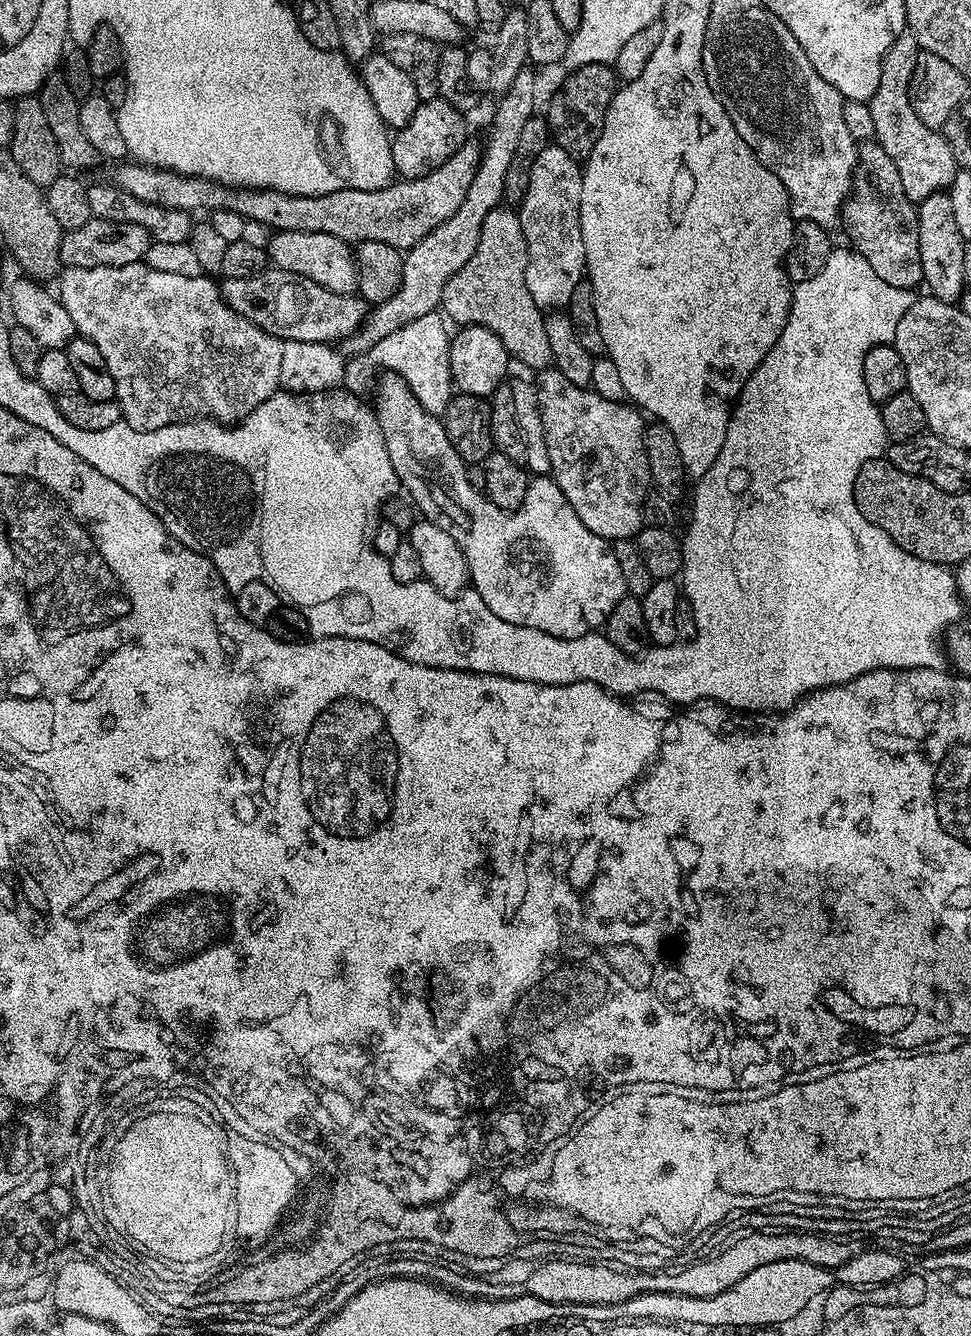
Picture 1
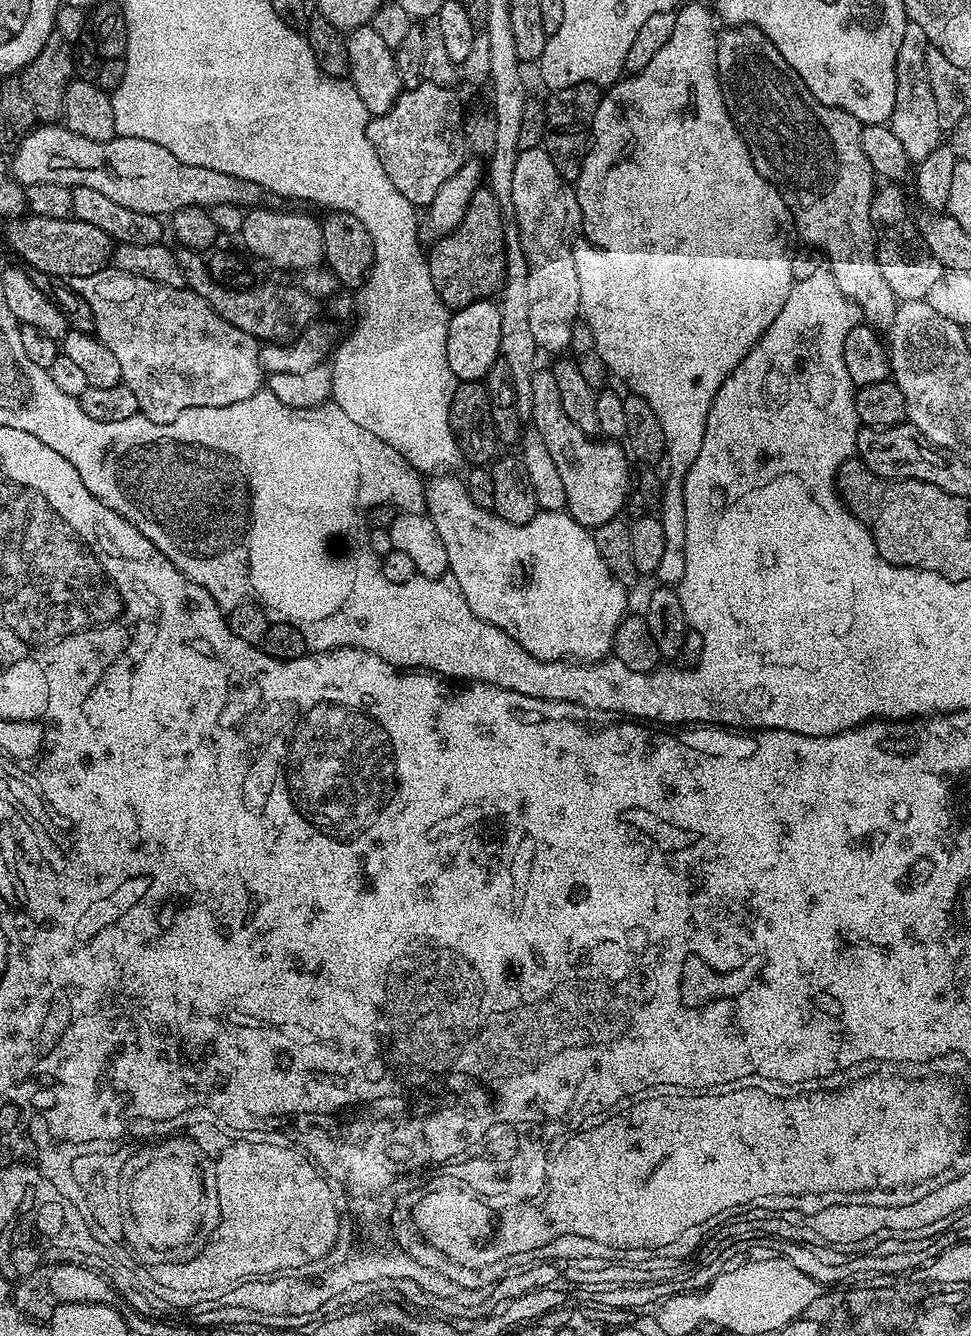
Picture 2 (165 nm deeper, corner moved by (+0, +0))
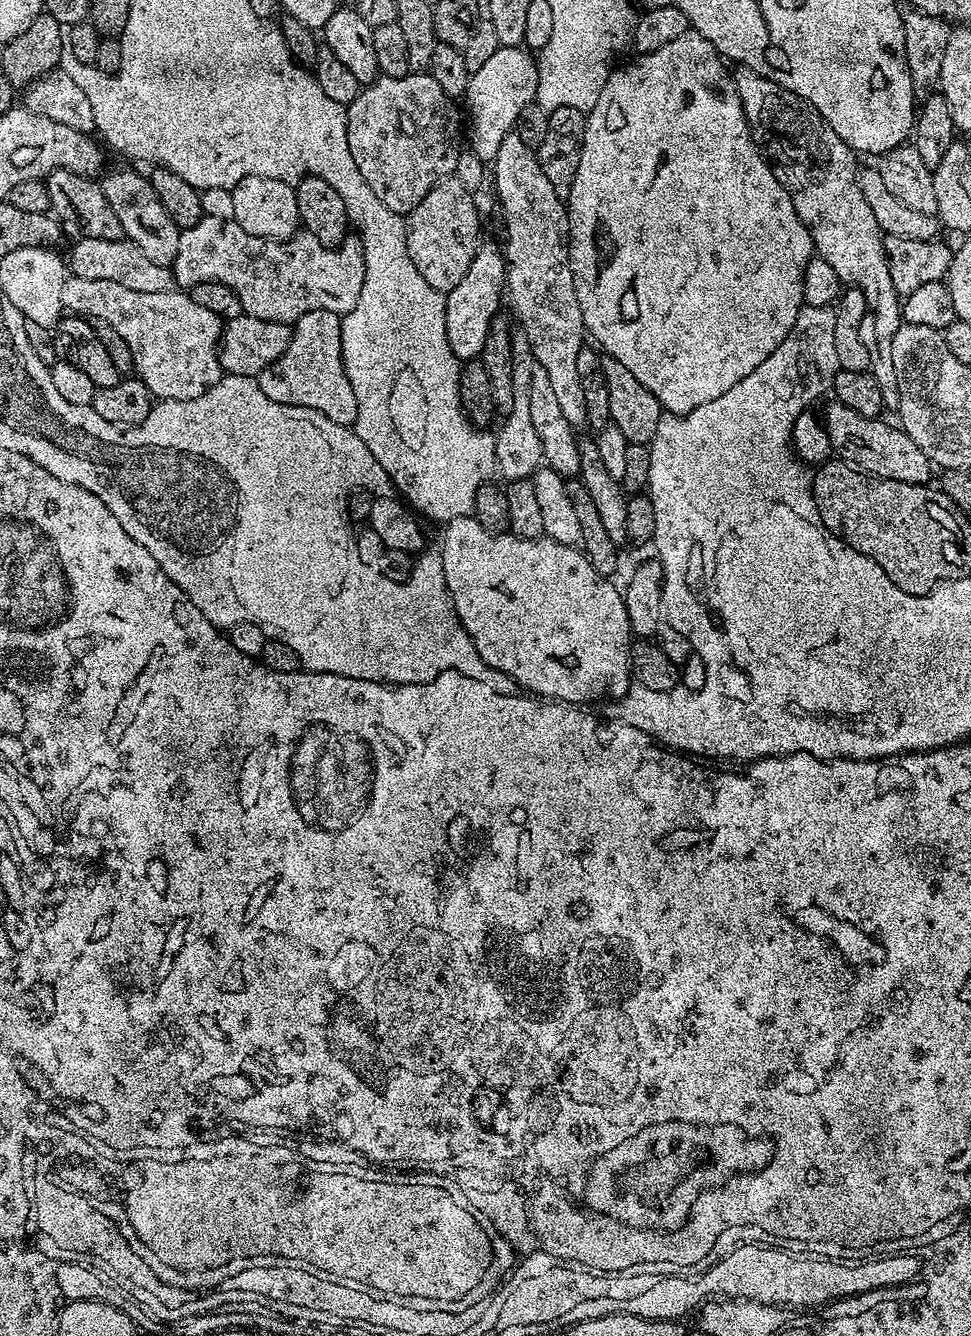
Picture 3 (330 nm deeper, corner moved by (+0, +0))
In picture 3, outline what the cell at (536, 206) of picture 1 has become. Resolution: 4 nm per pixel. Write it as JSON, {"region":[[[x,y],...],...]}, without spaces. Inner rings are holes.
{"region":[[[515,134],[502,138],[502,146],[498,150],[496,159],[491,161],[490,164],[490,176],[491,179],[492,176],[496,179],[496,196],[500,199],[500,212],[504,215],[504,244],[502,243],[502,251],[506,269],[506,296],[509,301],[512,299],[512,310],[516,314],[516,316],[514,315],[515,321],[529,340],[535,363],[540,364],[542,370],[546,370],[546,375],[550,378],[550,390],[554,390],[554,398],[558,401],[558,406],[562,410],[562,418],[566,418],[566,422],[572,429],[580,430],[580,427],[583,429],[587,425],[588,419],[586,418],[586,402],[582,395],[582,382],[578,382],[578,350],[582,350],[586,346],[586,329],[582,318],[582,310],[578,306],[578,294],[574,290],[574,278],[570,270],[570,258],[568,257],[568,210],[565,201],[560,200],[558,194],[554,194],[554,186],[550,186],[550,181],[546,179],[546,174],[542,174],[542,166],[534,149],[526,146],[526,142],[522,142],[522,138],[518,138]]]}

